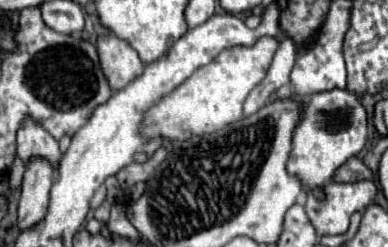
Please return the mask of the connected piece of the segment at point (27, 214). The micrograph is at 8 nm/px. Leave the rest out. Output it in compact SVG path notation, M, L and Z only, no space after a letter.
M31 159L27 165L23 187L21 187L21 199L19 199L19 229L31 229L39 221L43 221L49 205L49 191L53 185L55 169L45 159Z

